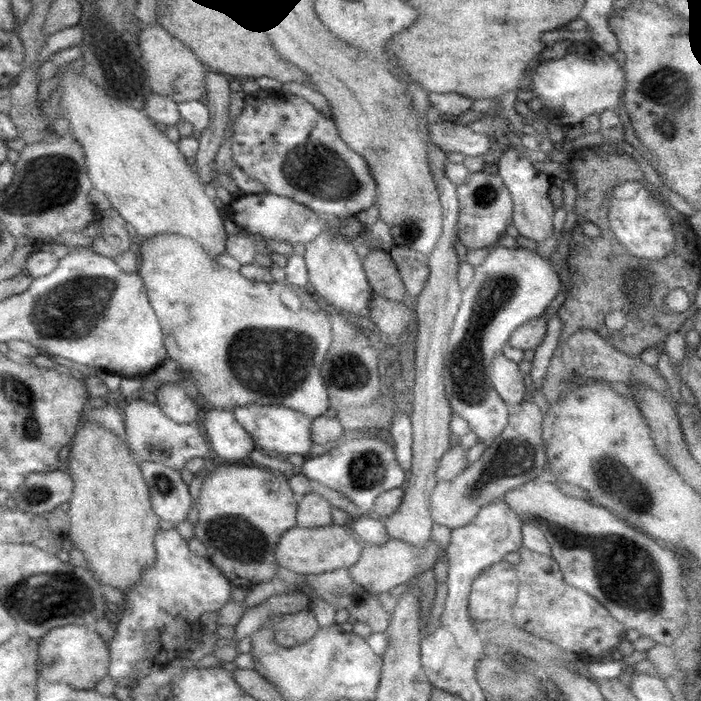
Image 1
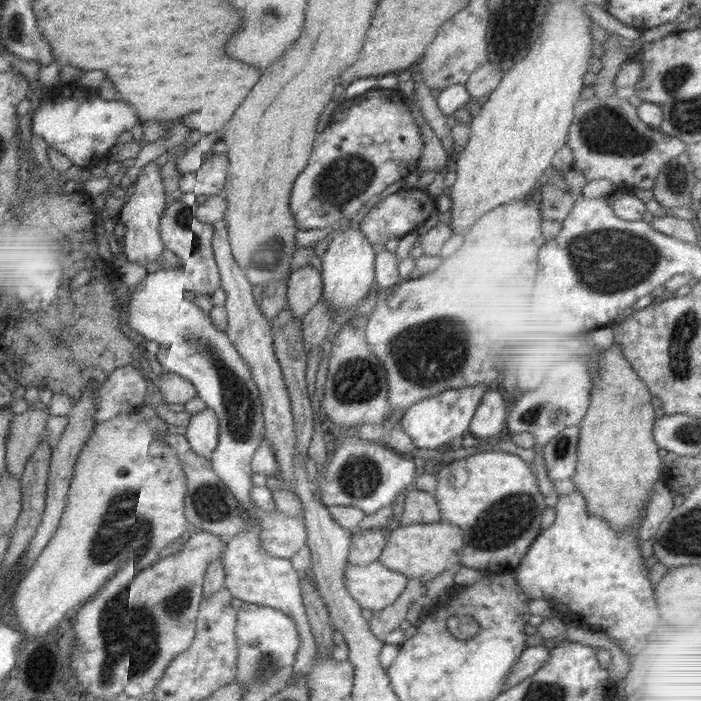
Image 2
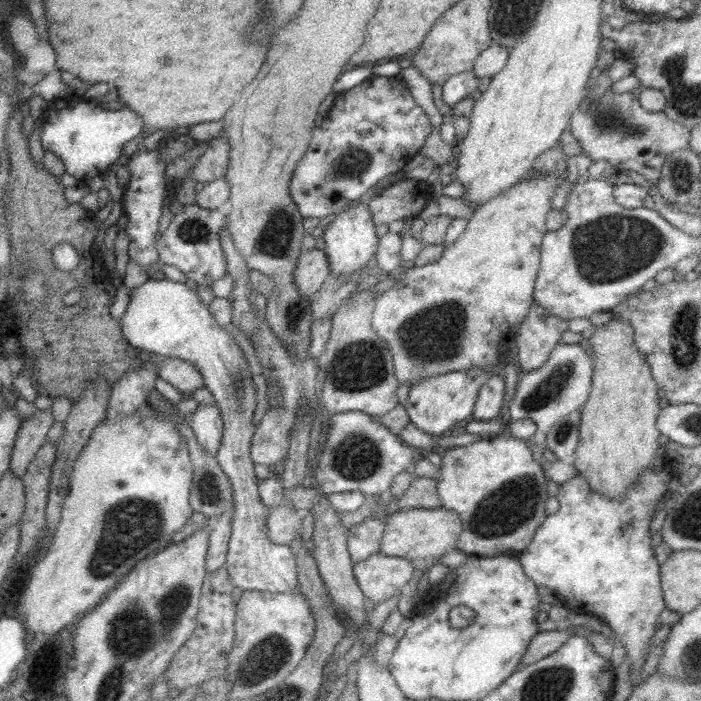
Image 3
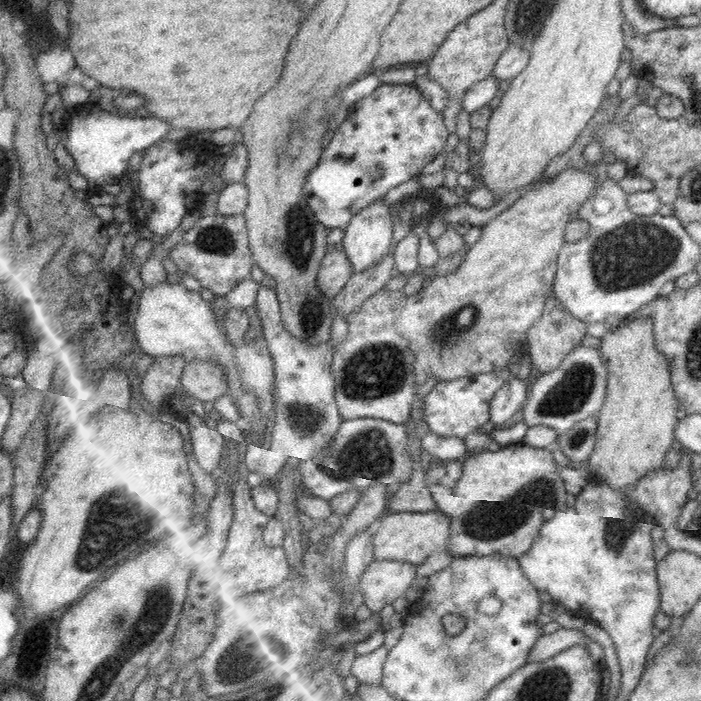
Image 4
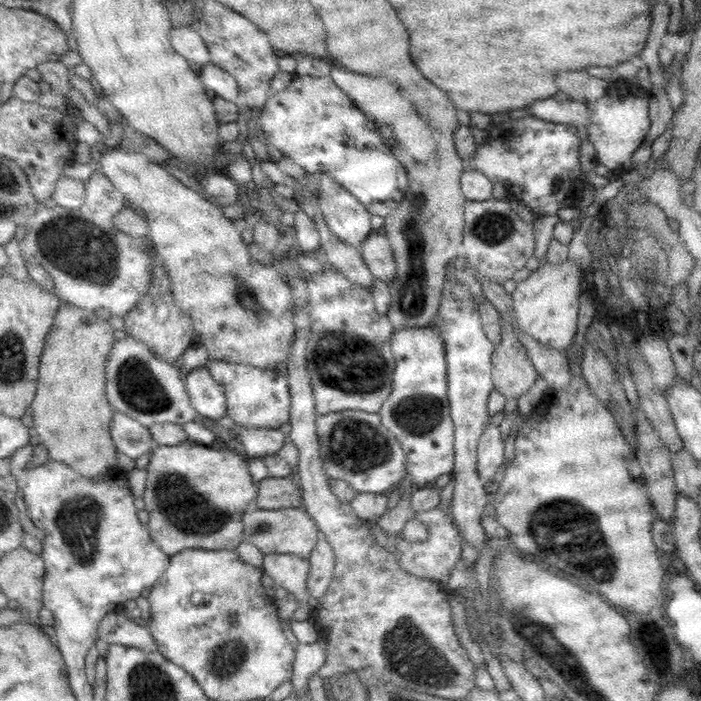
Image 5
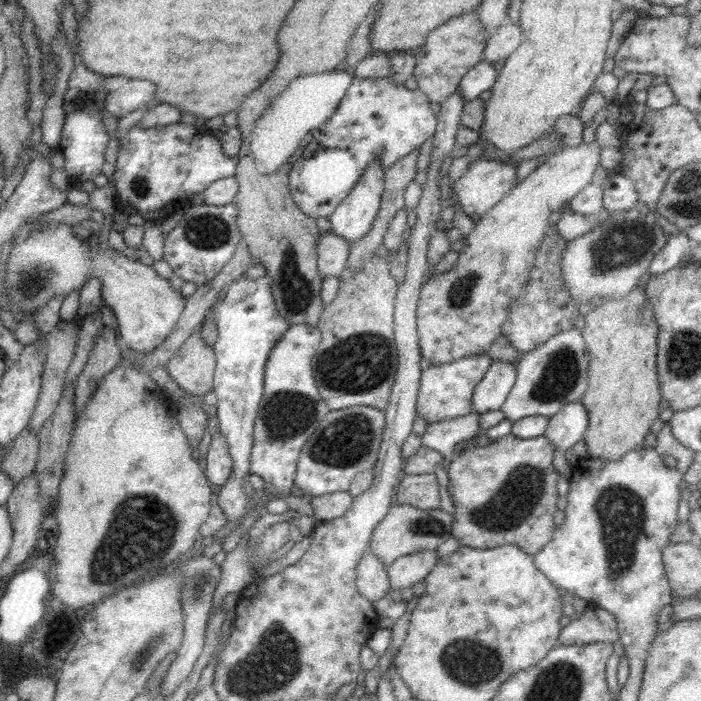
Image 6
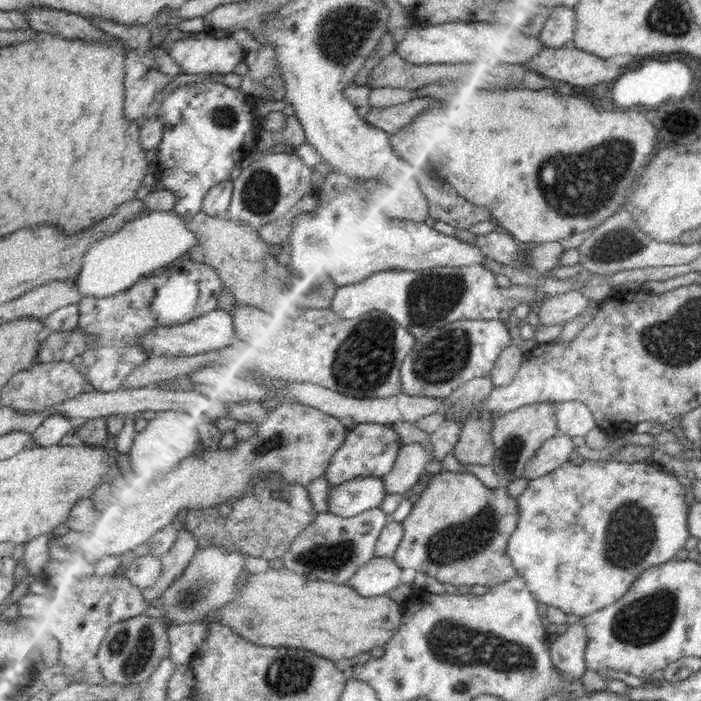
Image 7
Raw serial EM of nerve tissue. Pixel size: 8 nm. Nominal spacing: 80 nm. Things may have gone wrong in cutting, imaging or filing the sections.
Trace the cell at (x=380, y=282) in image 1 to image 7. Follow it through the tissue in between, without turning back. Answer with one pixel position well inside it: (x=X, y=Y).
(x=251, y=324)

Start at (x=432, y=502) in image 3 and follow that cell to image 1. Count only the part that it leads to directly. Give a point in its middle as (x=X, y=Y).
(x=314, y=511)

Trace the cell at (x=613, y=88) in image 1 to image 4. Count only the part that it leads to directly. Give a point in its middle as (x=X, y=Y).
(x=100, y=144)

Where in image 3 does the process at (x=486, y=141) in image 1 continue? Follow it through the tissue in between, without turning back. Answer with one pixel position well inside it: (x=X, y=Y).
(x=212, y=165)

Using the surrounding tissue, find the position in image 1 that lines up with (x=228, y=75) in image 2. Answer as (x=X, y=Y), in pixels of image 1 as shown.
(x=404, y=42)

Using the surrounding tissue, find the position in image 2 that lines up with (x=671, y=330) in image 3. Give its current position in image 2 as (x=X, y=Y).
(x=670, y=343)

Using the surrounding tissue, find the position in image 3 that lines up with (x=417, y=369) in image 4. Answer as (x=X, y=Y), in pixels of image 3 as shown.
(x=402, y=361)

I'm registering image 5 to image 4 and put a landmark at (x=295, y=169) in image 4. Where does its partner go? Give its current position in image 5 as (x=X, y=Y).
(x=412, y=158)

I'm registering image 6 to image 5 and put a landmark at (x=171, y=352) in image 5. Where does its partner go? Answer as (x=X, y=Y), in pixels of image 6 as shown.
(x=527, y=349)

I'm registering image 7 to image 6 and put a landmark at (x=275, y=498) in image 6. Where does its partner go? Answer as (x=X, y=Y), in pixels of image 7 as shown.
(x=514, y=304)

